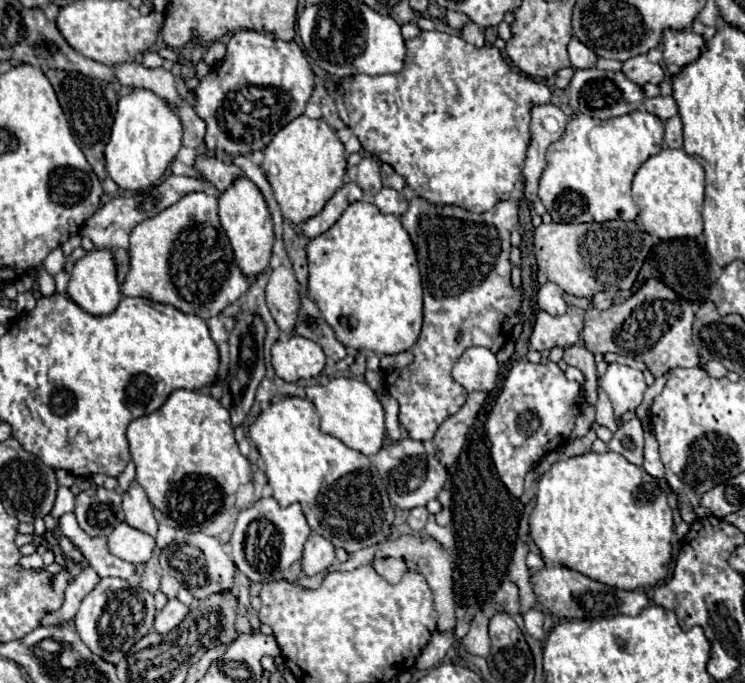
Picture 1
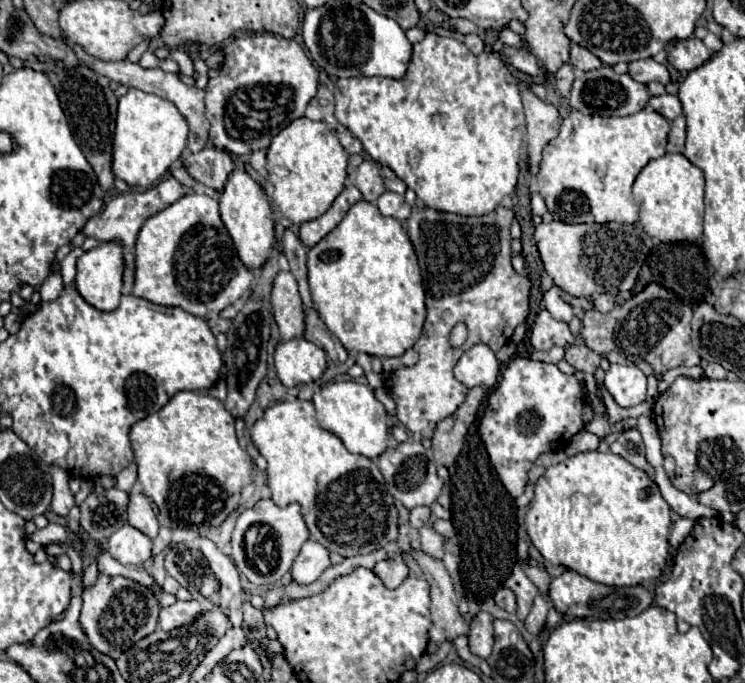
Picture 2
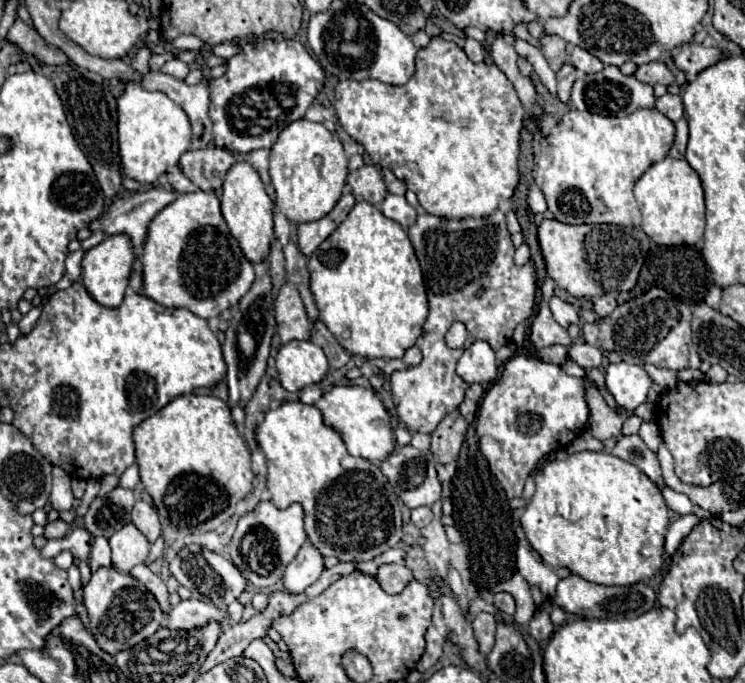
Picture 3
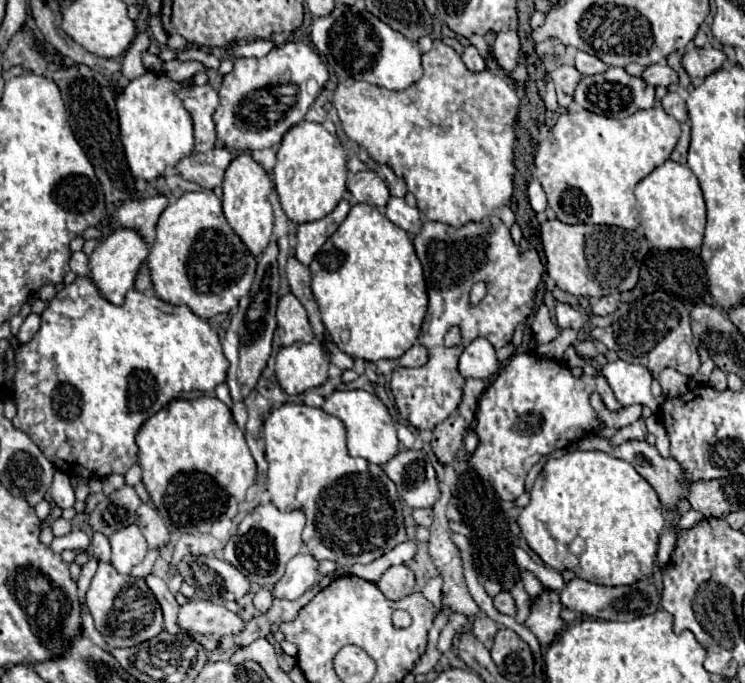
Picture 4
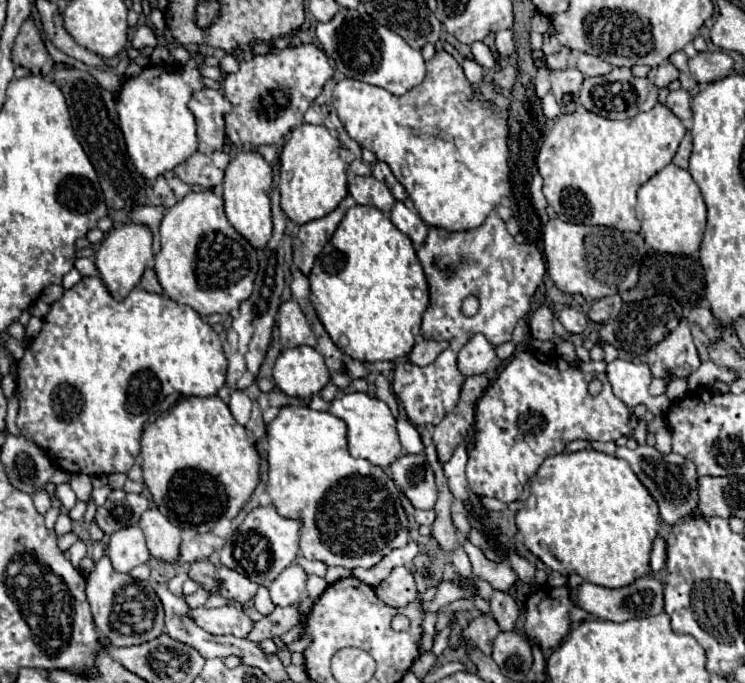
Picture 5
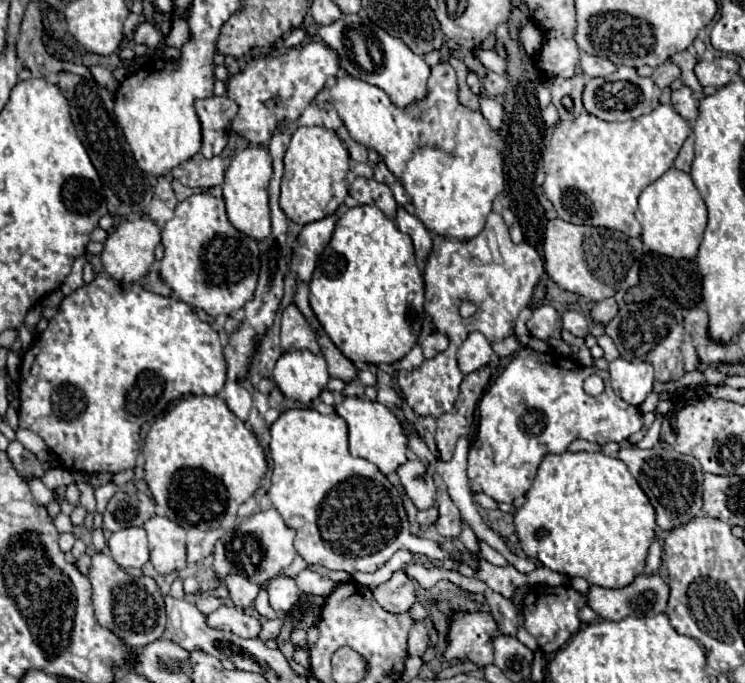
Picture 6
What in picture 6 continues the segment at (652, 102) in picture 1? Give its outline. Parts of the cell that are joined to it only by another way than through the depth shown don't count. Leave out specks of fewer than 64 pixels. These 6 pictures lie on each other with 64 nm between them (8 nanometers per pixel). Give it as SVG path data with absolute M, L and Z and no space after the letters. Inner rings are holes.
M682 86L680 90L674 90L670 104L690 124L696 122L696 118L698 118L698 100L694 98L694 92L688 86Z

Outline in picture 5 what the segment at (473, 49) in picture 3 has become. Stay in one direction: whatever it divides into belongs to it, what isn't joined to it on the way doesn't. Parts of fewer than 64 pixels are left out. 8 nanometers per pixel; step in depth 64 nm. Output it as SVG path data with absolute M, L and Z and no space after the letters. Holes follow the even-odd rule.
M464 60L464 74L466 74L468 82L478 90L478 86L484 78L484 68L480 64L476 64L474 60Z

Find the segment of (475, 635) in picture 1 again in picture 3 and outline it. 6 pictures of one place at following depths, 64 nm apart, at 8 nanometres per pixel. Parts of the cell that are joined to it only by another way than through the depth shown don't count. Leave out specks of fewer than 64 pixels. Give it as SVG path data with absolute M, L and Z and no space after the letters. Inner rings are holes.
M480 612L474 622L472 622L472 628L474 628L474 636L476 640L480 642L480 648L484 654L488 654L494 646L494 634L496 634L496 620L492 614L488 612Z

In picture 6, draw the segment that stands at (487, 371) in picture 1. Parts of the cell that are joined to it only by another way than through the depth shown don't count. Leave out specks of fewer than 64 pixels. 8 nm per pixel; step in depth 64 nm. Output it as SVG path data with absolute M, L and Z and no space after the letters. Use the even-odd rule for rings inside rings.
M472 332L458 348L458 368L464 374L476 372L476 368L488 364L490 358L492 358L492 346L480 332Z

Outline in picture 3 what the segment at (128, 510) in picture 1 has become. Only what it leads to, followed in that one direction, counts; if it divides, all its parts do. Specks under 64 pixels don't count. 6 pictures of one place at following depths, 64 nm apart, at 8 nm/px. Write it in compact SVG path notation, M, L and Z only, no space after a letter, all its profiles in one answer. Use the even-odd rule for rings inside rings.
M138 500L132 510L132 524L148 538L148 542L156 542L158 536L162 534L162 526L160 526L154 506L150 506L142 500Z

